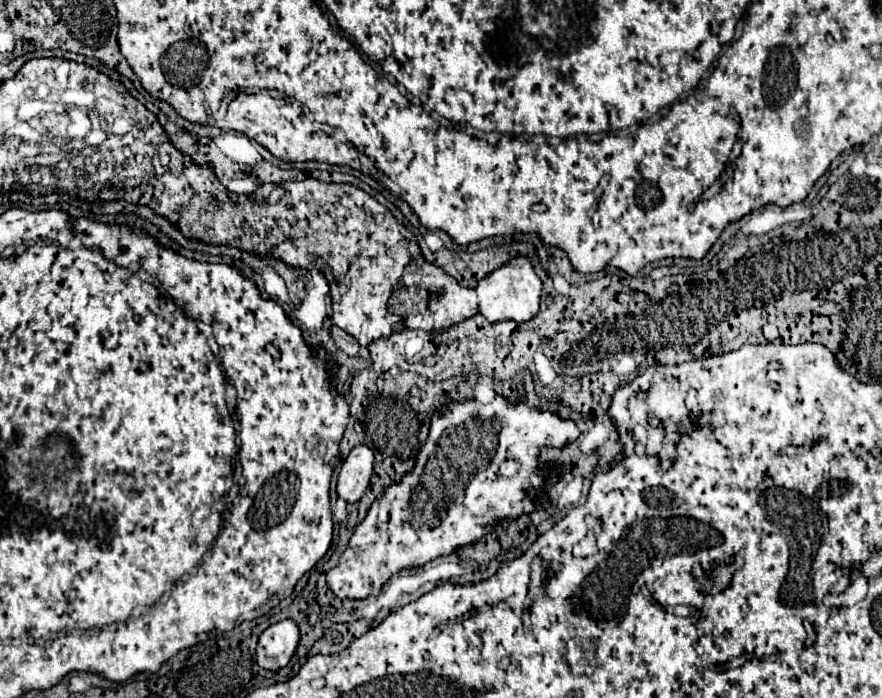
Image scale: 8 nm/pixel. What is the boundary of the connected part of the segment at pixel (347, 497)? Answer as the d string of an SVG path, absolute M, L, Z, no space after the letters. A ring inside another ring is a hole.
M357 446L345 458L339 478L337 478L337 494L347 504L355 504L363 498L369 478L373 472L373 450L367 446Z

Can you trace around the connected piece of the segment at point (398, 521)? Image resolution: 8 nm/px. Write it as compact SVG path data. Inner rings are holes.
M497 396L497 400L493 402L493 404L489 404L489 406L483 406L483 404L479 404L479 402L475 402L475 400L471 400L471 402L465 402L465 404L447 404L445 406L445 414L443 416L433 416L433 420L431 420L431 430L429 430L429 438L427 438L427 442L423 444L423 448L421 448L421 452L417 454L417 464L415 464L415 470L411 472L411 474L407 474L399 484L393 484L393 486L389 486L385 492L383 492L383 496L379 496L375 502L373 502L373 506L369 508L369 514L365 516L365 520L357 526L357 530L355 530L355 534L351 536L351 540L349 540L349 546L347 546L347 550L341 554L341 560L339 560L339 564L333 568L333 570L329 570L327 572L327 586L333 590L333 594L335 596L339 596L339 598L367 598L367 596L371 596L371 594L375 594L377 590L381 590L381 586L395 574L395 572L399 572L399 570L403 570L403 568L411 568L411 566L423 566L423 564L427 564L429 560L433 560L433 558L437 558L437 556L443 556L443 554L451 554L451 552L455 552L459 546L465 546L465 544L471 544L471 542L475 542L475 540L479 540L485 532L489 532L491 528L493 528L493 524L497 522L497 520L501 520L501 518L505 518L505 516L511 516L511 518L517 518L517 516L521 516L521 514L525 514L525 512L533 512L535 510L535 502L533 500L529 500L527 498L527 494L525 494L525 490L527 490L527 486L531 484L531 486L535 486L535 488L539 488L539 484L541 484L541 478L535 474L535 470L539 468L539 464L537 464L537 458L539 458L539 448L541 446L553 446L553 448L561 448L561 446L565 446L567 442L573 442L575 438L579 436L579 428L577 428L577 424L575 422L567 422L567 420L561 420L559 416L555 416L555 414L551 414L551 412L541 412L541 410L535 410L535 408L529 408L527 404L523 404L523 402L519 402L519 404L513 404L513 406L509 406L503 398L499 398ZM463 420L485 420L485 422L479 422L479 424L471 424L469 426L469 430L467 428L461 428L461 430L447 430L443 436L441 436L441 440L439 440L439 432L443 432L443 428L451 428L451 424L463 424ZM469 474L475 474L475 476L471 476L471 480L467 480L467 484L465 486L455 486L453 482L455 480L461 480L461 478L469 478ZM415 484L419 484L419 488L413 492L413 498L411 498L411 506L413 506L413 524L417 526L413 526L411 524L411 510L407 508L407 496L411 496L411 488L415 488ZM445 486L447 486L447 490L453 494L453 498L459 498L459 494L461 494L461 490L463 490L463 500L459 500L459 504L451 504L451 508L447 508L447 516L443 516L443 524L439 524L439 490L445 490Z

